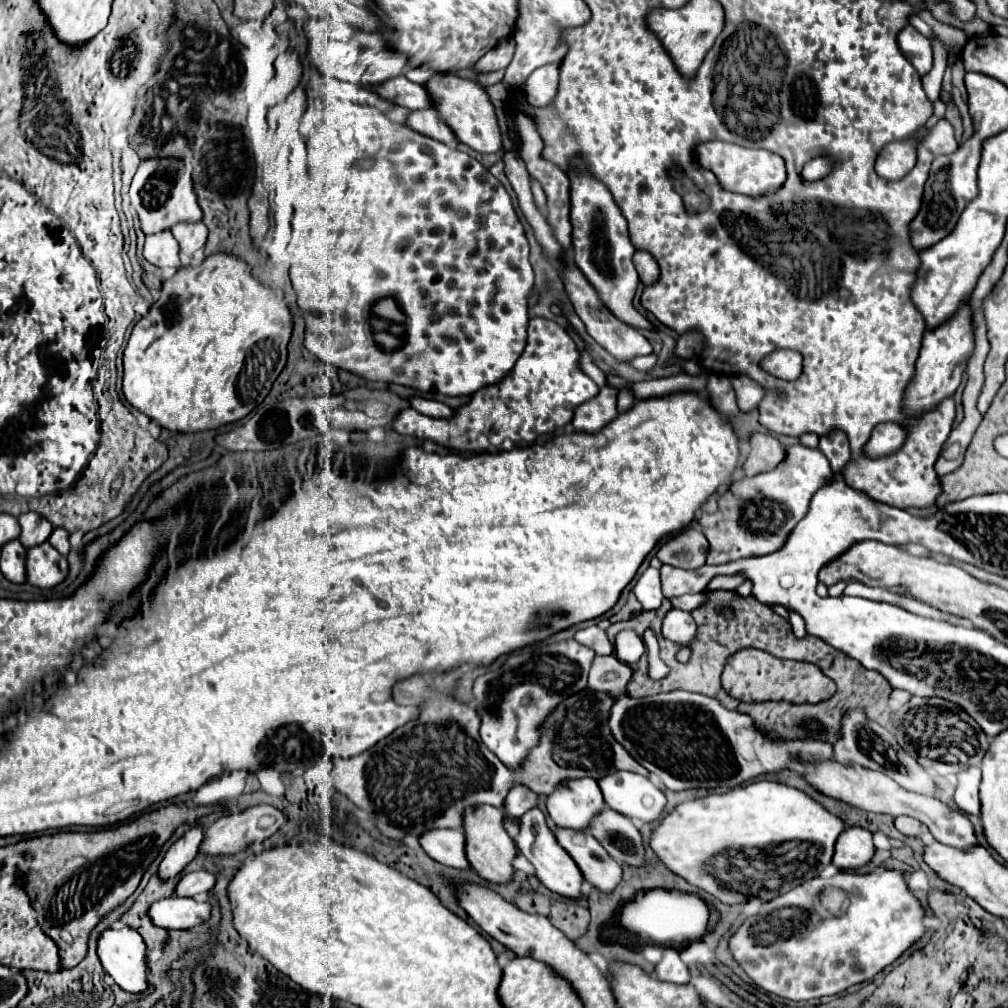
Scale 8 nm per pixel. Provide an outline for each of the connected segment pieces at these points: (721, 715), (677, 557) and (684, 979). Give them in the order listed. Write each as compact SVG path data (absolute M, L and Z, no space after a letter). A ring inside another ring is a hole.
M596 655L590 667L588 675L588 687L594 691L606 691L608 695L614 695L614 707L610 707L610 731L614 739L626 747L626 751L644 765L650 773L658 775L662 783L672 791L684 791L684 789L734 789L742 785L744 781L764 775L764 773L776 773L782 769L788 769L792 763L798 763L798 759L834 759L832 745L818 739L804 739L804 741L782 741L782 739L768 739L762 731L754 729L754 723L748 715L742 715L738 711L730 711L722 707L716 699L704 697L700 693L690 691L670 691L670 693L658 693L652 697L634 699L626 693L628 679L632 677L630 665L618 661L614 655ZM748 729L750 733L750 745L748 753L740 745L740 731Z
M686 527L678 535L670 537L656 553L662 563L682 567L682 569L696 569L706 563L706 537L700 529Z
M666 949L662 961L656 965L654 975L660 981L668 981L668 983L676 983L676 985L684 985L690 981L690 971L688 967L682 963L682 959L678 957L676 949Z

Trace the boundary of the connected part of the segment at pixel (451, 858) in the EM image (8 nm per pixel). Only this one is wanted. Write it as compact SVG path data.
M432 829L420 835L422 849L438 863L452 869L470 869L466 859L466 835L454 829Z

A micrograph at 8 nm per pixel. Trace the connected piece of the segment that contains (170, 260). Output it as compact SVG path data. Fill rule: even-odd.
M160 231L158 235L148 235L144 243L144 257L156 267L168 271L180 267L178 241L170 231Z

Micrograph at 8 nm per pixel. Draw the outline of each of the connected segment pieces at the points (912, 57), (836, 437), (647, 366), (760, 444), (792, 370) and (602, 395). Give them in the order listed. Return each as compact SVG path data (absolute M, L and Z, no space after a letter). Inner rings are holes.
M906 25L898 33L898 47L902 55L914 65L920 75L926 75L932 69L932 45L930 39L918 33L912 25Z
M830 431L828 435L822 435L818 447L828 457L834 473L842 471L850 461L850 443L844 431Z
M646 355L646 357L638 357L638 359L632 359L630 365L636 367L638 371L652 371L658 363L658 357L656 355Z
M752 433L750 437L750 455L742 463L742 469L748 477L756 475L758 469L774 469L784 459L784 447L780 441L772 435L764 433Z
M774 351L762 359L762 369L766 369L770 375L792 381L802 373L802 355L796 351Z
M606 385L600 389L600 393L594 399L582 403L582 407L578 407L578 411L574 413L574 419L572 419L574 431L596 433L606 423L610 423L610 419L616 419L618 417L616 395L618 395L618 391Z

